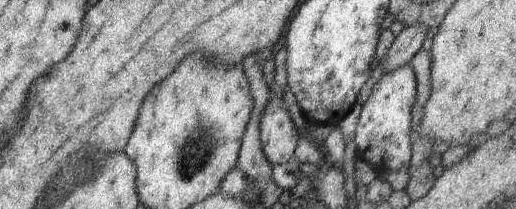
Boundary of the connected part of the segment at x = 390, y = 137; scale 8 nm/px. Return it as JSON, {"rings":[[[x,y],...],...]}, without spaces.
{"rings":[[[404,65],[383,74],[373,86],[366,102],[362,105],[356,130],[356,156],[371,164],[378,172],[408,170],[411,163],[411,112],[417,97],[417,78],[412,67]]]}

